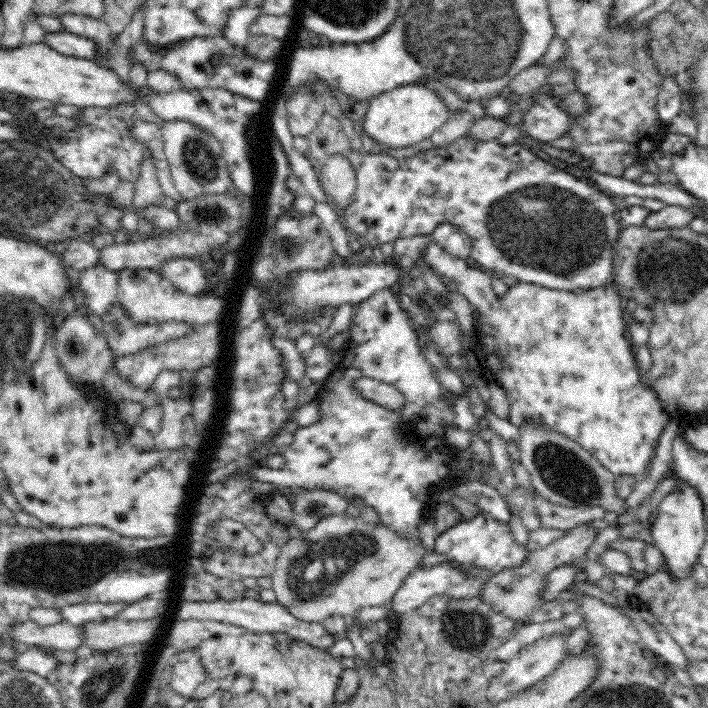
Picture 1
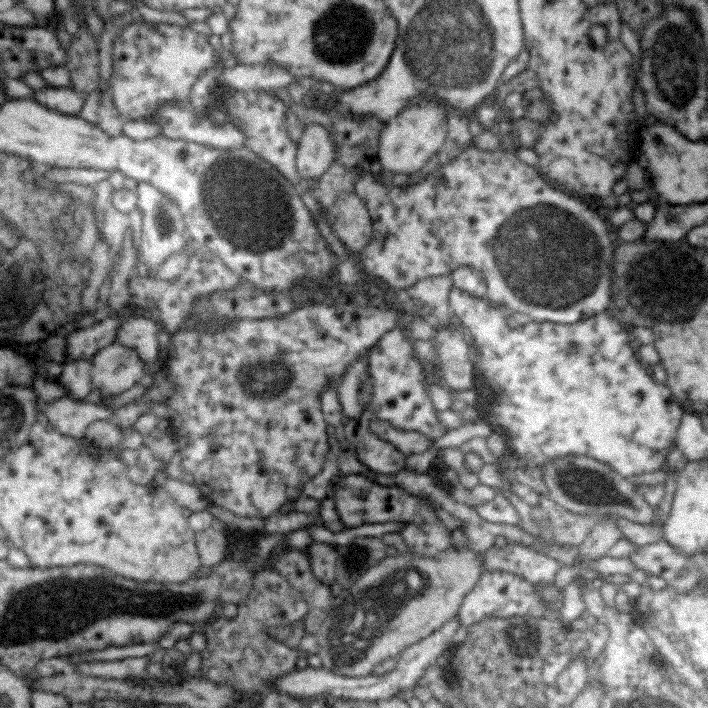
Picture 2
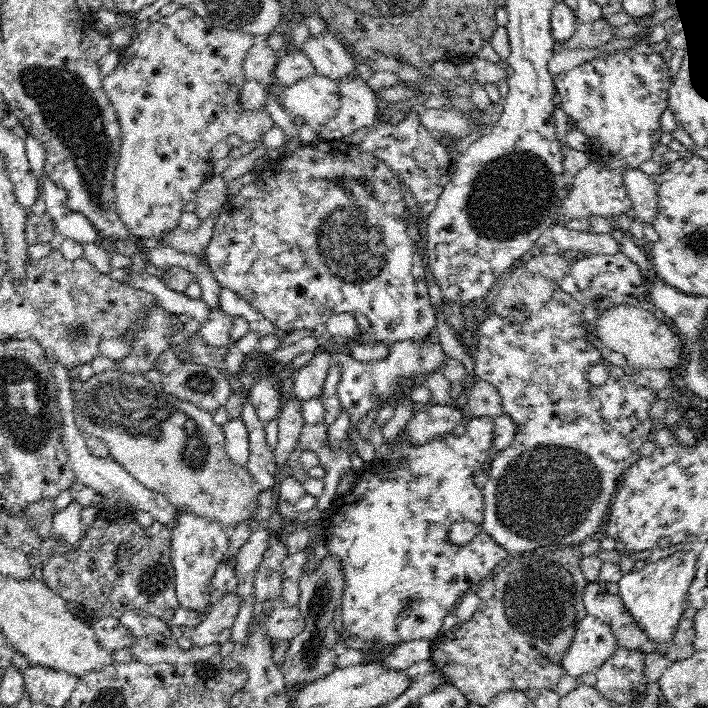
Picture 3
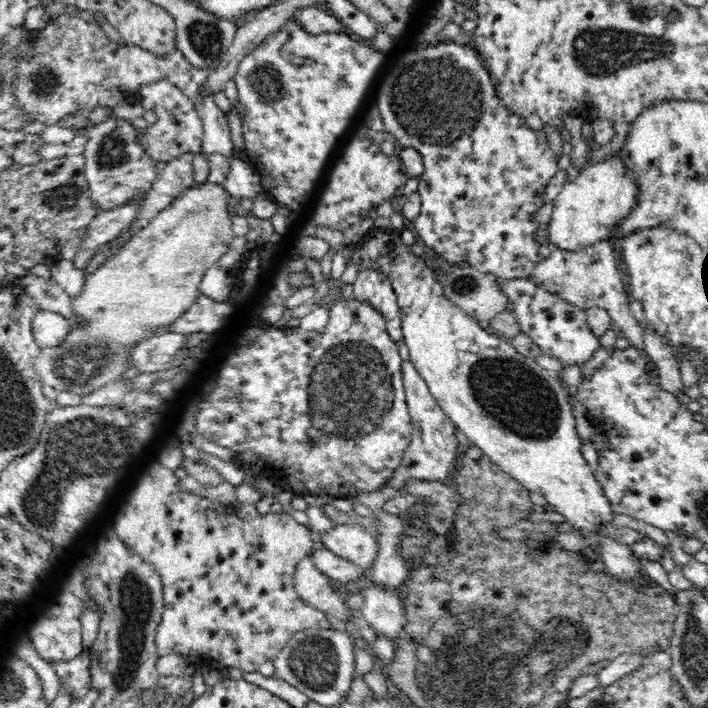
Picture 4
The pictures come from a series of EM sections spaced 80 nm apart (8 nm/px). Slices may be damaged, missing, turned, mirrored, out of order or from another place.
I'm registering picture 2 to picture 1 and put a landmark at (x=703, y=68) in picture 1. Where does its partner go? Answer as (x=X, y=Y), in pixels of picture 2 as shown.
(x=669, y=52)

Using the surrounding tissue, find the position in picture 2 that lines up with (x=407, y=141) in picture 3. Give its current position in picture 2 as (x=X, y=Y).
(x=173, y=296)

